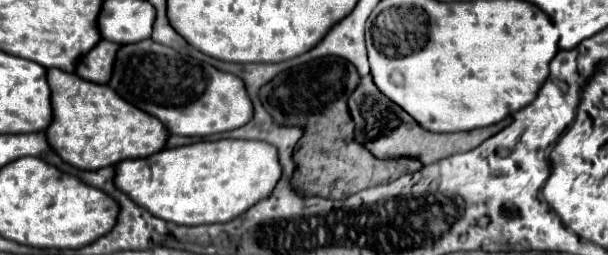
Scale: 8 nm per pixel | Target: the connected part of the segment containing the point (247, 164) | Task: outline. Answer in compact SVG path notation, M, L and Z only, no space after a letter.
M220 139L220 141L198 141L192 145L184 145L184 147L174 147L174 149L162 149L150 157L144 159L128 159L128 161L120 161L118 165L114 165L114 185L126 193L136 205L140 205L142 209L150 211L154 217L160 217L164 221L176 223L176 225L204 225L204 223L226 223L232 221L234 217L242 215L248 207L252 207L254 203L260 201L260 197L268 197L268 193L272 193L276 181L280 179L280 163L278 163L278 153L272 145L264 143L264 141L242 141L242 139Z

